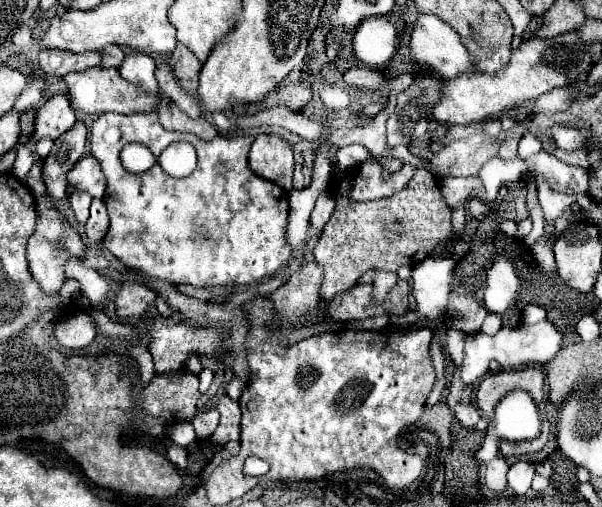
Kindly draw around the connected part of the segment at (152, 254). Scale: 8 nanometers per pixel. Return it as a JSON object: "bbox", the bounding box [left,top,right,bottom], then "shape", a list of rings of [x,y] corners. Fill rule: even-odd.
{"bbox":[91,113,291,287],"shape":[[[131,113],[131,115],[99,115],[91,127],[91,155],[99,161],[105,179],[105,205],[109,211],[111,227],[103,239],[103,245],[125,265],[131,269],[139,269],[141,273],[169,281],[173,285],[189,283],[193,287],[217,287],[217,285],[247,285],[255,283],[263,277],[273,275],[281,269],[289,255],[291,247],[285,241],[285,227],[289,215],[287,193],[279,189],[275,183],[255,175],[247,165],[247,153],[251,149],[253,137],[221,137],[217,135],[213,141],[203,141],[193,133],[175,133],[165,131],[159,123],[157,113]],[[177,141],[189,141],[197,151],[197,167],[189,177],[175,179],[167,175],[161,165],[153,165],[145,173],[129,173],[123,169],[119,153],[125,143],[141,143],[151,149],[155,157],[161,155],[165,147]]]}

